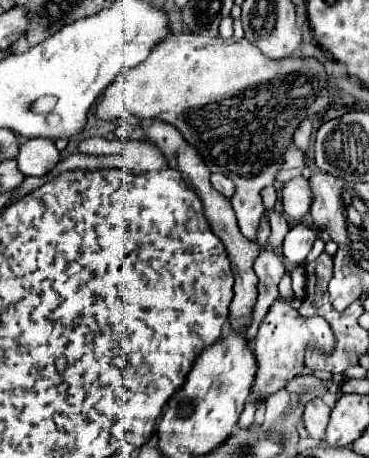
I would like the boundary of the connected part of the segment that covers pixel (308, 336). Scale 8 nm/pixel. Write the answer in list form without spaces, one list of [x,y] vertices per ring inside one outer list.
[[[278,299],[272,303],[268,315],[260,323],[258,335],[254,339],[254,355],[258,361],[256,381],[254,381],[254,397],[268,397],[282,389],[288,381],[304,371],[304,351],[306,347],[320,349],[324,353],[332,353],[336,341],[332,337],[332,329],[326,321],[312,321],[308,317],[300,317],[300,313],[292,307],[294,299]]]

